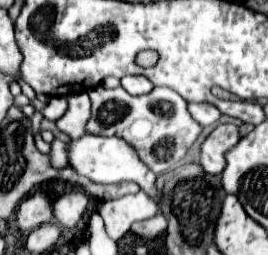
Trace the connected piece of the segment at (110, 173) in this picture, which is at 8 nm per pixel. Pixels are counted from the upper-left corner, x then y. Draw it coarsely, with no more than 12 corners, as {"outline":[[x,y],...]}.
{"outline":[[119,137],[69,141],[71,167],[95,183],[135,181],[155,201],[155,173]]}

